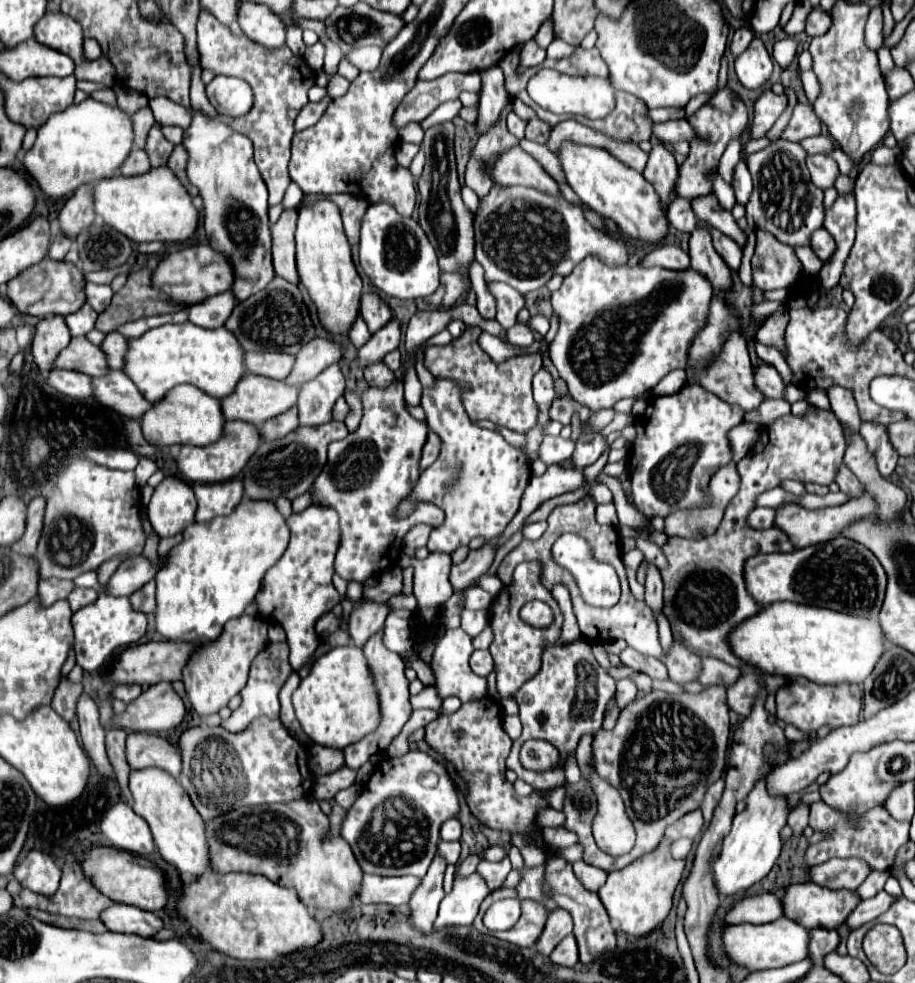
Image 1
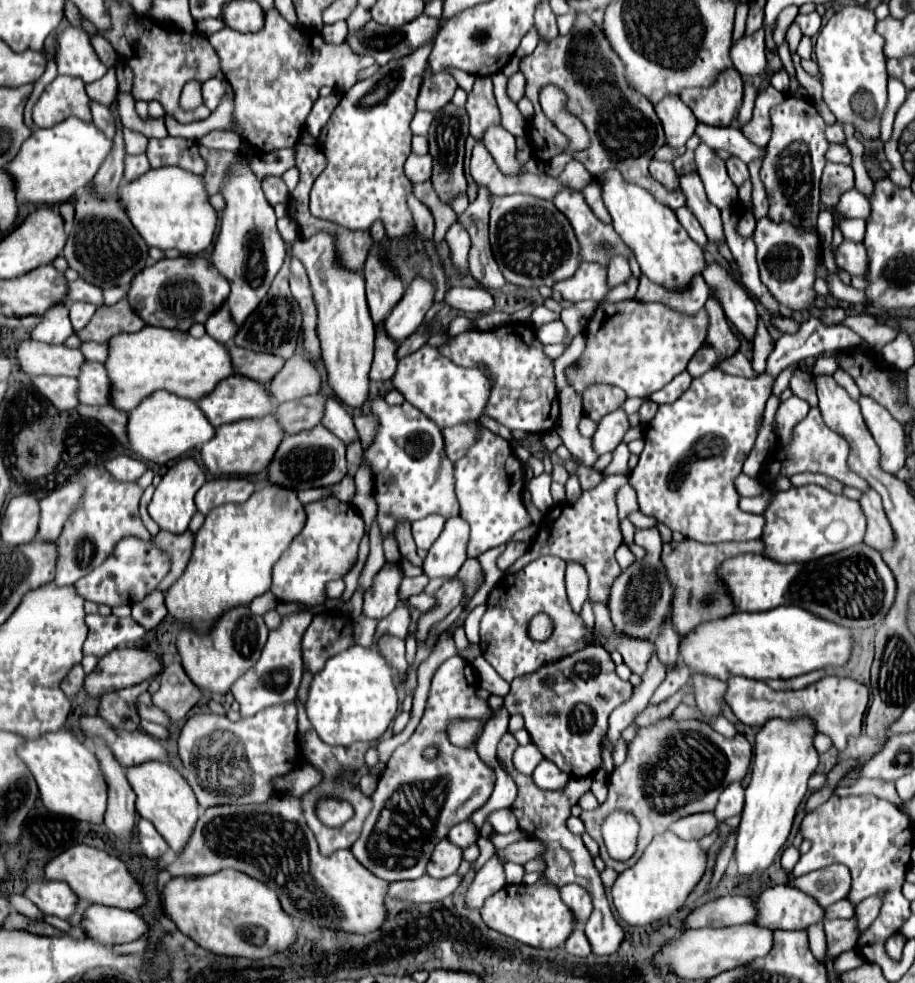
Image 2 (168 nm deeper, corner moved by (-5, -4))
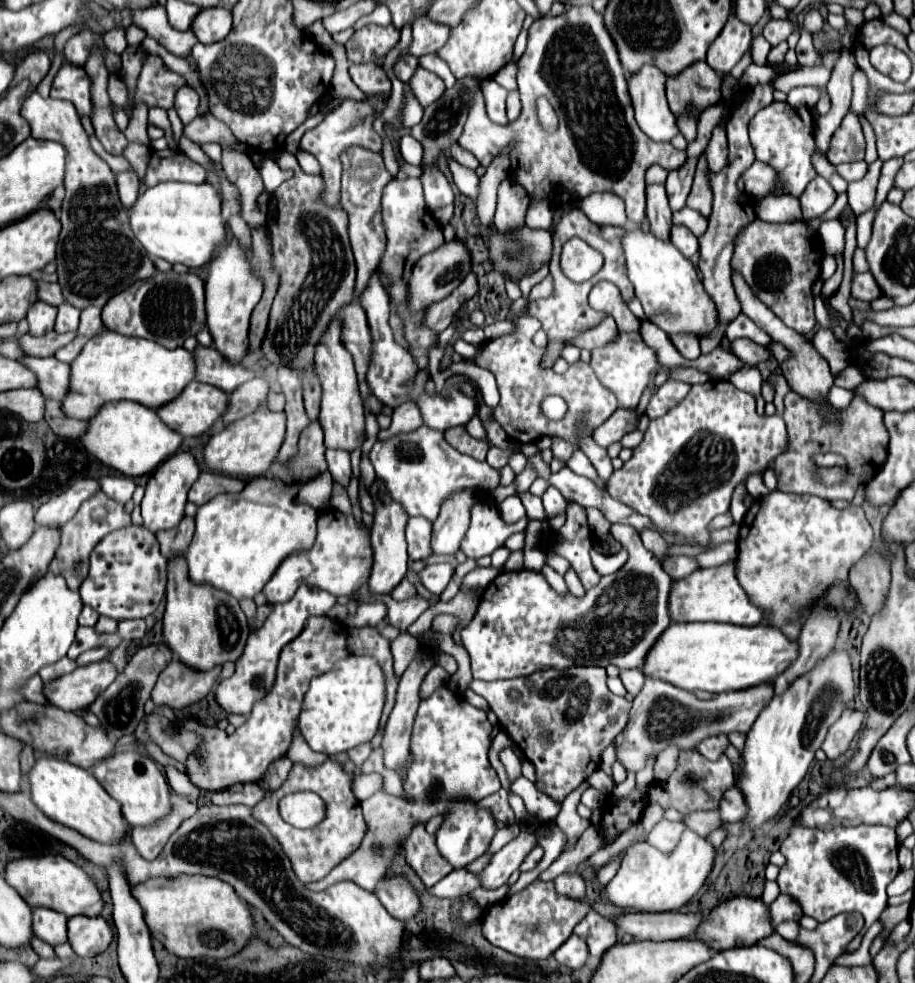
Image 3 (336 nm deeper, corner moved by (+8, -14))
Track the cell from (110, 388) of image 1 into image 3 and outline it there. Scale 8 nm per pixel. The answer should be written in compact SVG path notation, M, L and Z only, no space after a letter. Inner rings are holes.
M23 358L21 360L29 370L33 370L37 374L39 380L39 390L51 398L51 400L59 400L63 402L63 396L67 396L69 392L69 380L71 380L71 366L65 362L51 358Z

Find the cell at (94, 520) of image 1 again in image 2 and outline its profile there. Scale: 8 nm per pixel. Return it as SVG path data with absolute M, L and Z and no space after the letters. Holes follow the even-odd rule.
M94 466L86 470L84 486L86 496L80 510L76 510L76 514L72 514L72 518L64 524L64 530L56 540L60 548L60 558L56 564L54 582L58 586L70 586L76 580L84 578L84 574L90 574L92 568L100 566L104 558L112 554L112 546L116 546L116 542L124 538L124 534L136 534L136 538L150 538L138 514L142 488L136 482L116 482L104 466Z

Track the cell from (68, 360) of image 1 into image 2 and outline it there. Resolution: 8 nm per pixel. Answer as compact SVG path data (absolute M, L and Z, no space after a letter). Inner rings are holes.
M32 338L18 344L16 358L28 376L78 376L80 364L86 360L78 348L42 344Z

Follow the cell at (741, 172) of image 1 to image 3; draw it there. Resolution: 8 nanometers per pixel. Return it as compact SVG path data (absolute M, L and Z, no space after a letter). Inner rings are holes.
M715 128L711 142L705 150L707 154L707 162L709 162L709 170L711 172L721 172L723 168L727 168L727 138L725 138L725 130Z

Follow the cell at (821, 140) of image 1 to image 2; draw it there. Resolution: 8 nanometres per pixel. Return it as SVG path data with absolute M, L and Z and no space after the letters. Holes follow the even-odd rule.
M830 144L826 158L830 162L838 162L838 164L848 164L848 166L852 164L852 154L850 154L848 146L844 146L844 144Z

